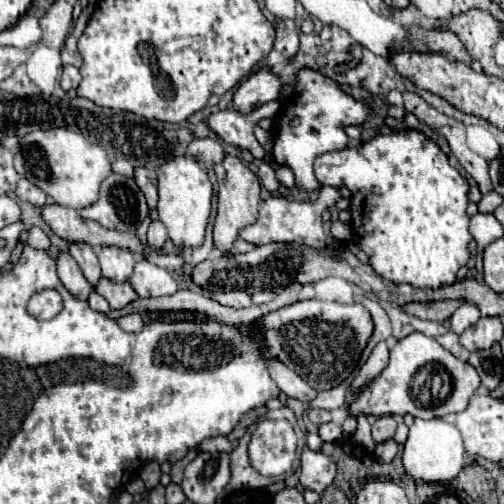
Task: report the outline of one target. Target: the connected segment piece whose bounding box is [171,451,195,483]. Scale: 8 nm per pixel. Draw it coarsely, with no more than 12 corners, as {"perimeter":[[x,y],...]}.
{"perimeter":[[189,451],[183,459],[171,465],[171,479],[181,483],[183,469],[191,459],[195,451]]}

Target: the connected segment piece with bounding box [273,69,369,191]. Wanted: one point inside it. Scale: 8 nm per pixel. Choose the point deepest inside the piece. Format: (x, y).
(313, 124)

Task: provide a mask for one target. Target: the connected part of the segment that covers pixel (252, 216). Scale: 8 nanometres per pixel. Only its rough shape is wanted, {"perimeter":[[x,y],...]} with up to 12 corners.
{"perimeter":[[239,157],[213,169],[219,183],[215,247],[231,255],[257,221],[261,183]]}

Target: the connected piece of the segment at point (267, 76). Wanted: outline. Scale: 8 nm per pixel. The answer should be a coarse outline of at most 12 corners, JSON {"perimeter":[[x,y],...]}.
{"perimeter":[[261,67],[233,95],[237,111],[249,113],[277,101],[281,79]]}

